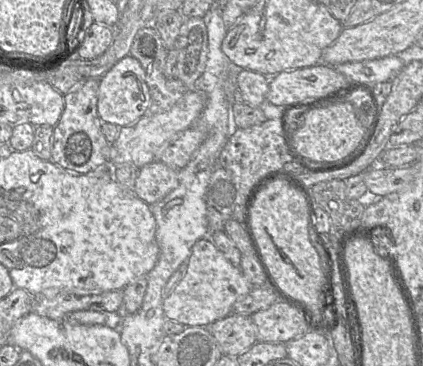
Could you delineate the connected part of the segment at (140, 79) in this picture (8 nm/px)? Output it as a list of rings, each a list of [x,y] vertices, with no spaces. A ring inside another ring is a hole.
[[[130,54],[119,60],[99,79],[97,112],[102,122],[119,127],[133,124],[147,113],[149,105],[150,94],[145,71],[140,62]]]

